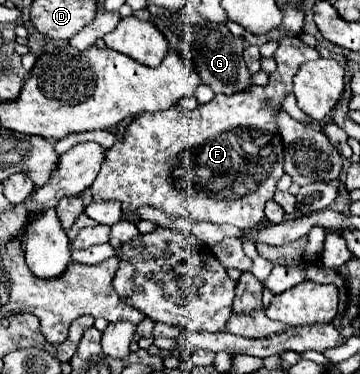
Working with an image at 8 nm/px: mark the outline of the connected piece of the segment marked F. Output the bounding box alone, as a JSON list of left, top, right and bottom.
[91,37,319,229]

